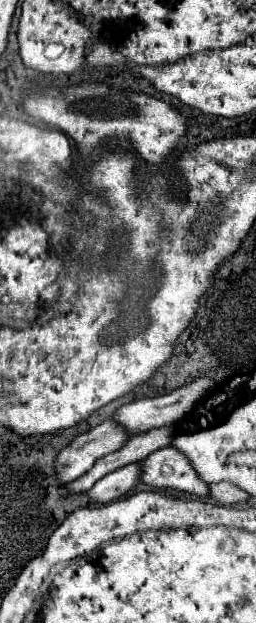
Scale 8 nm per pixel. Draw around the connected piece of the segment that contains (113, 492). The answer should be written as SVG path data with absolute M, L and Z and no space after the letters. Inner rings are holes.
M132 463L126 465L122 469L116 469L112 473L108 473L106 477L102 477L90 491L90 499L94 499L96 503L110 503L114 499L124 497L130 489L134 489L136 485L142 483L142 475L140 475L140 465Z

